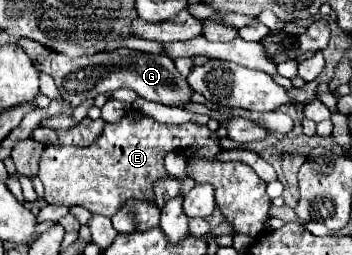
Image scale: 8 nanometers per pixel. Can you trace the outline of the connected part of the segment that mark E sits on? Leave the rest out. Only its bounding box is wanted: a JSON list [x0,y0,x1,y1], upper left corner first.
[39,108,271,238]

